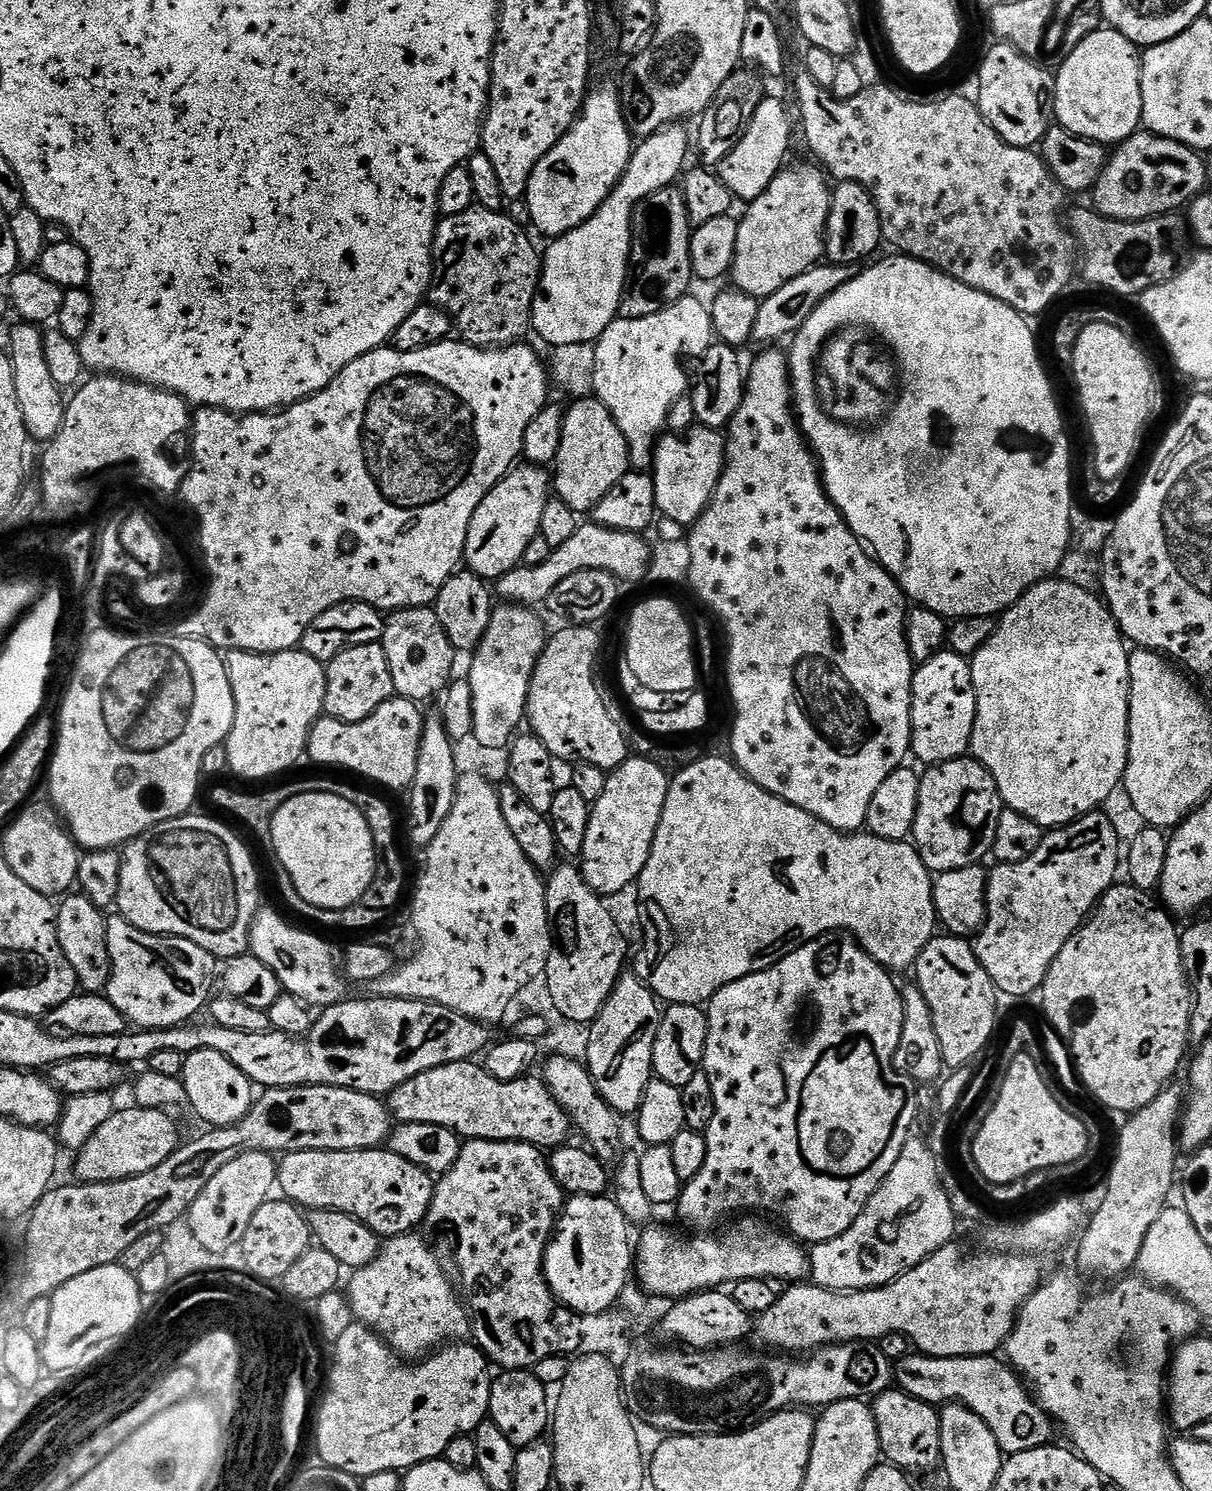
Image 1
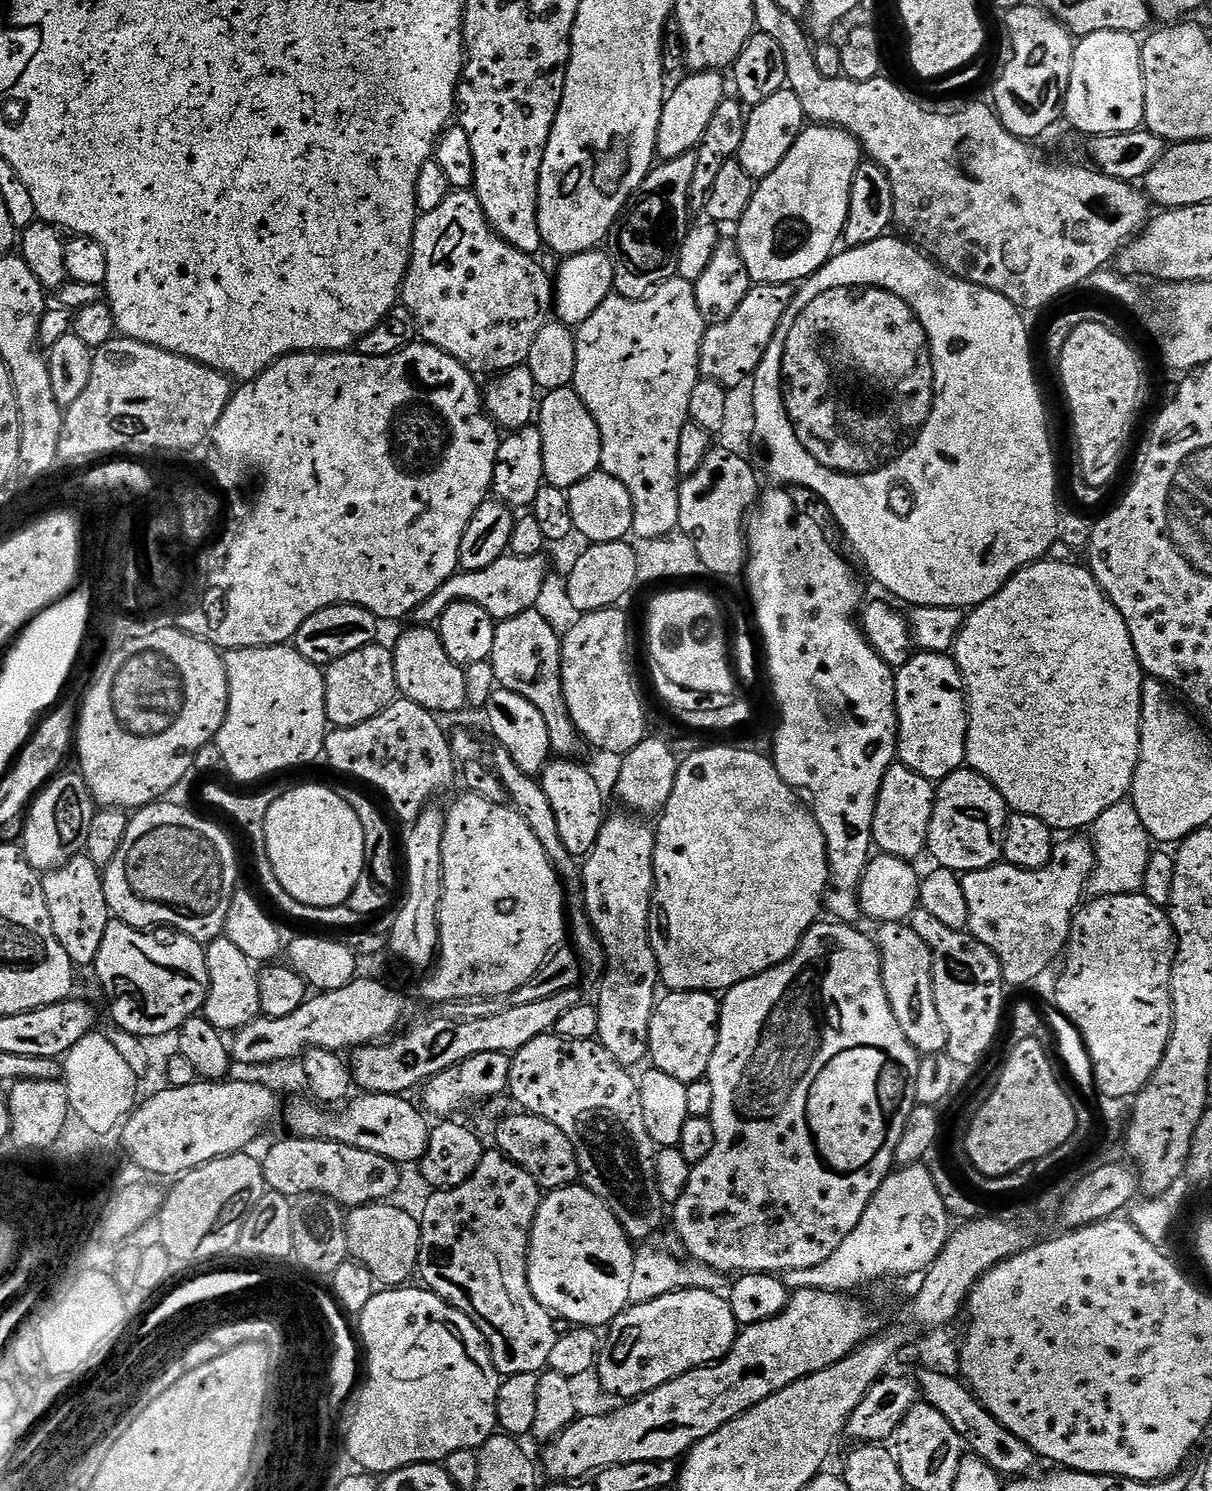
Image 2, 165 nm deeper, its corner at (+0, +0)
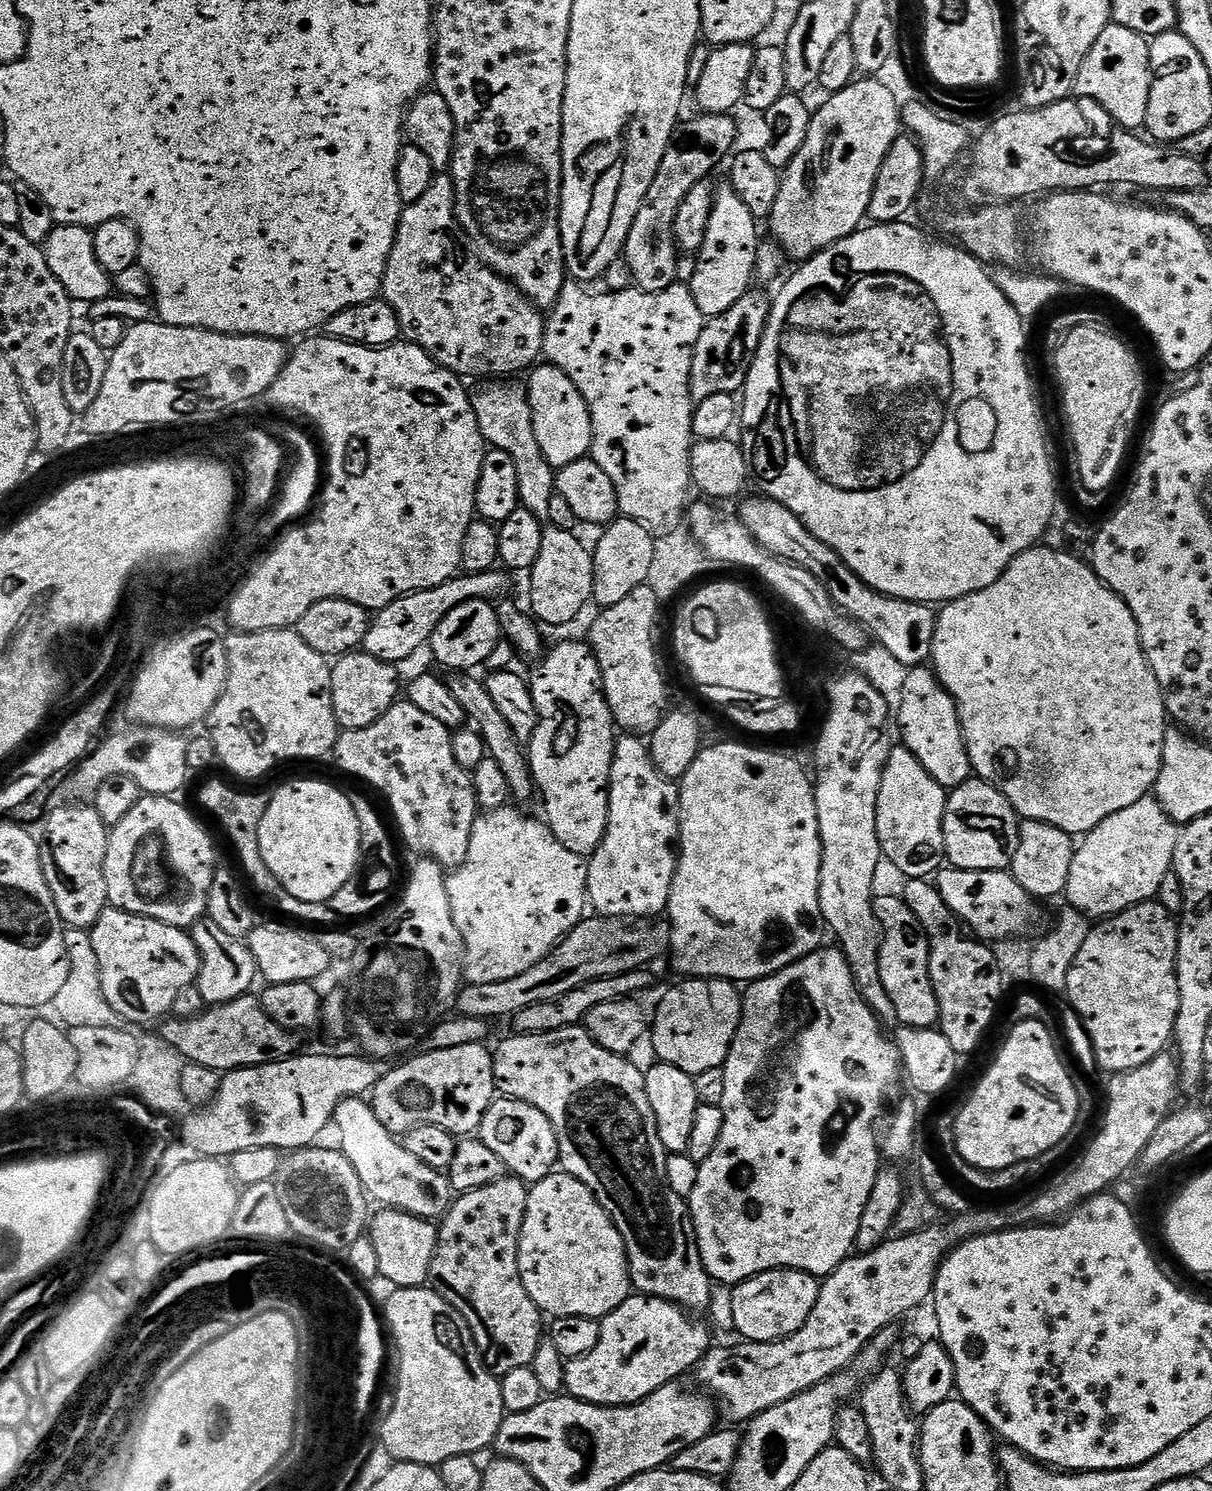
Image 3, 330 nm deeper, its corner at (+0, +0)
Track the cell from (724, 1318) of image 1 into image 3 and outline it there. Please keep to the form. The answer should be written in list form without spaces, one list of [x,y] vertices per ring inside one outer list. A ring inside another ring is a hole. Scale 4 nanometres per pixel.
[[[643,1294],[629,1295],[628,1299],[622,1302],[622,1306],[618,1306],[609,1316],[600,1320],[598,1346],[594,1346],[588,1356],[565,1363],[564,1387],[567,1395],[576,1400],[585,1400],[588,1404],[637,1404],[639,1400],[654,1394],[654,1390],[679,1381],[683,1372],[691,1373],[699,1365],[714,1344],[707,1326],[696,1320],[699,1319],[693,1318],[685,1309],[662,1298],[647,1297]]]

